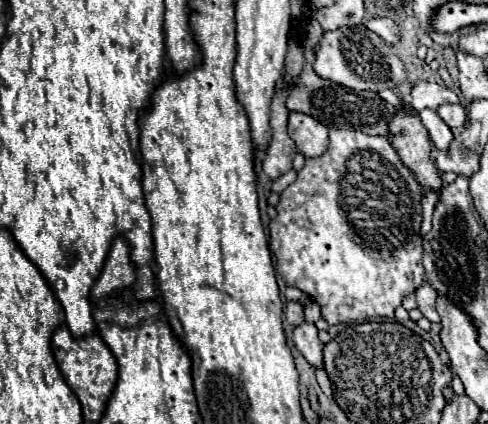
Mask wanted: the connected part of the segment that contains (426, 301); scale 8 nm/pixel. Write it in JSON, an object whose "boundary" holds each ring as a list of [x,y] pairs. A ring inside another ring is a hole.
{"boundary":[[[426,283],[420,289],[416,289],[416,301],[418,301],[418,309],[422,311],[422,315],[432,321],[432,323],[440,323],[440,315],[436,311],[436,291]]]}

